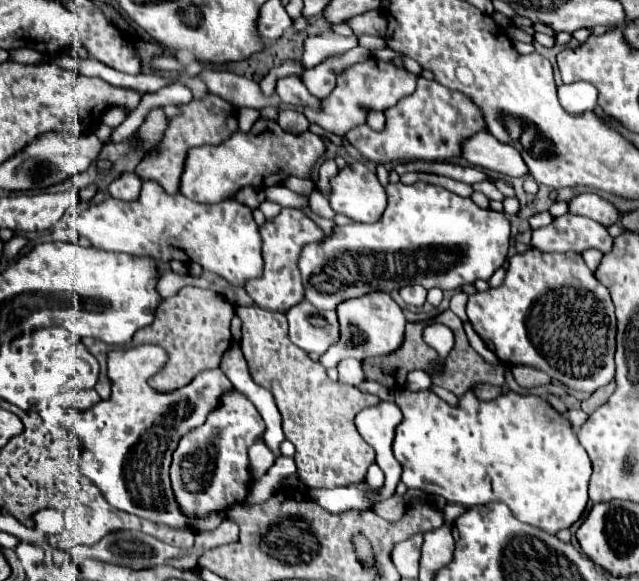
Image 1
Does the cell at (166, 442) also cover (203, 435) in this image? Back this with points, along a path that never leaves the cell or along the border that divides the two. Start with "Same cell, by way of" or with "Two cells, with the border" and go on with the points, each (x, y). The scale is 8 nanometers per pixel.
Two cells, with the border (171, 462), (178, 442), (184, 437), (184, 434), (187, 434), (194, 428), (198, 428), (198, 426), (202, 426), (208, 417)

